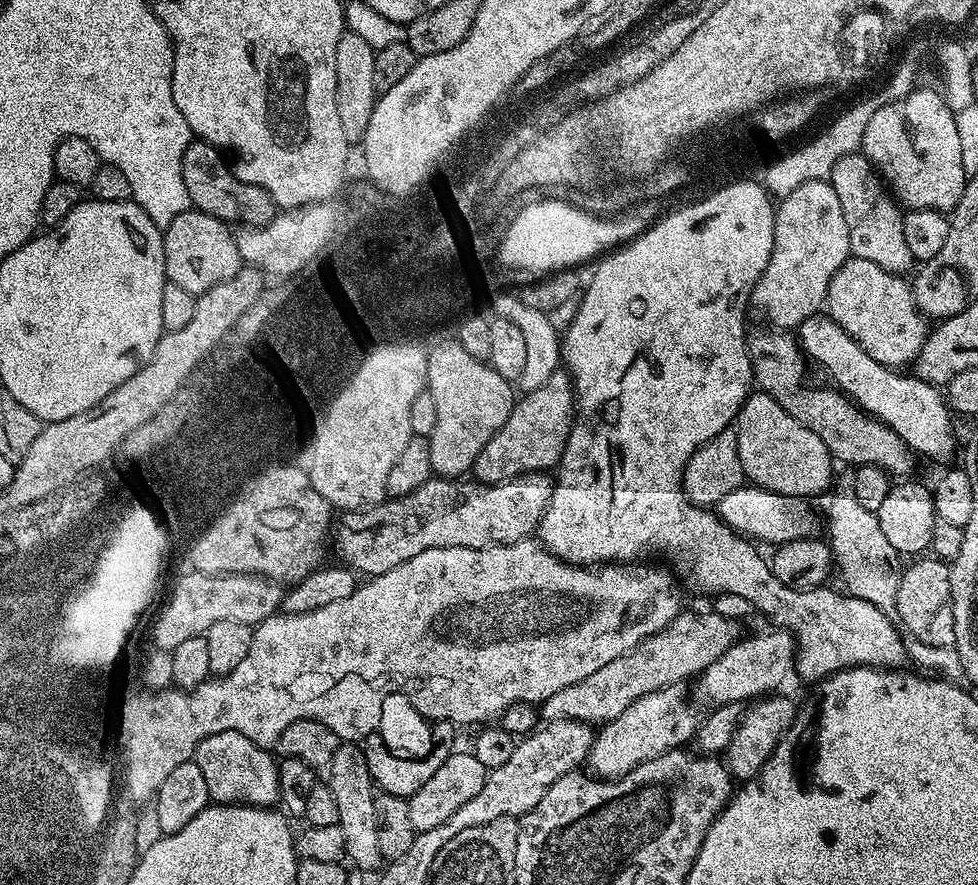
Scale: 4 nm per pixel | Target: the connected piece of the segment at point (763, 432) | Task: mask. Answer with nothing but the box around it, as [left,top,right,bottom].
[734,390,834,498]

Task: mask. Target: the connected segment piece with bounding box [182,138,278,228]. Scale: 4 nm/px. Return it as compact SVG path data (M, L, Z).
M199 138L189 142L186 154L182 154L182 182L186 182L188 203L195 211L210 214L229 226L261 228L278 215L275 202L262 186L242 182L242 178L232 173L229 161L220 149Z

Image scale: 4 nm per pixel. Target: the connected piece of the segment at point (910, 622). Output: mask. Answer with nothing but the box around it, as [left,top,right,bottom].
[895,558,956,648]

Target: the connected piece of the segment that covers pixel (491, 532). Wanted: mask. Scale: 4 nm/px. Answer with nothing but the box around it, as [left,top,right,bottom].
[331,472,554,578]

